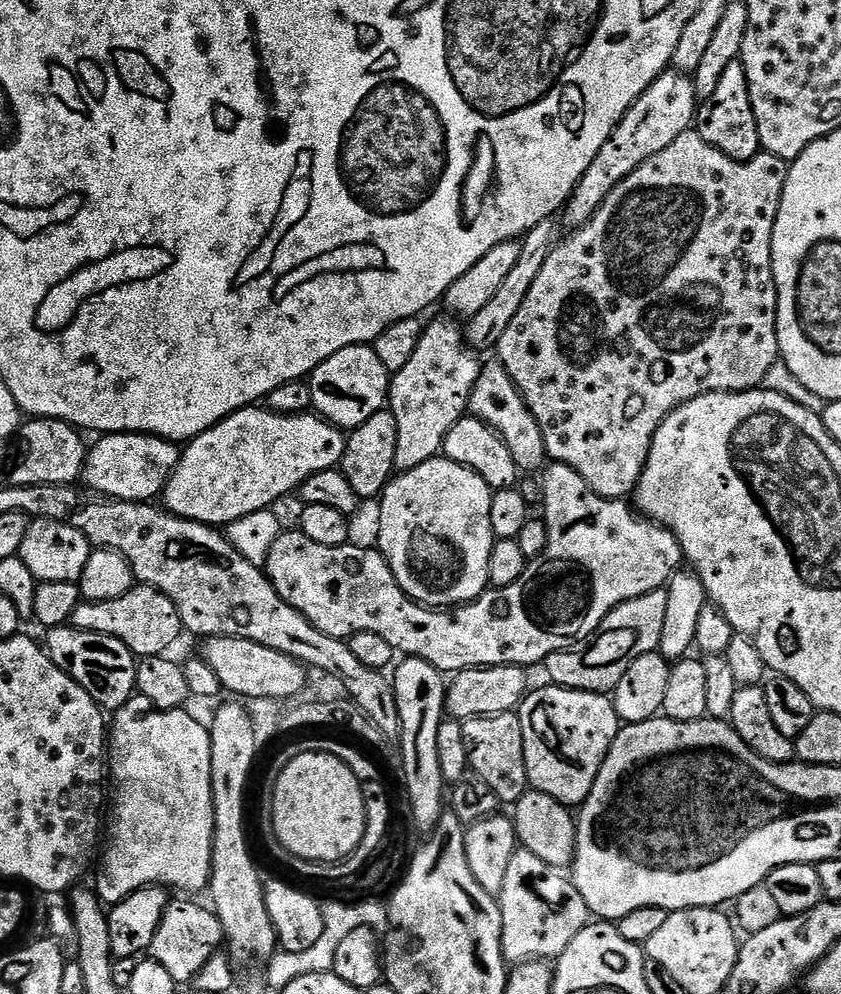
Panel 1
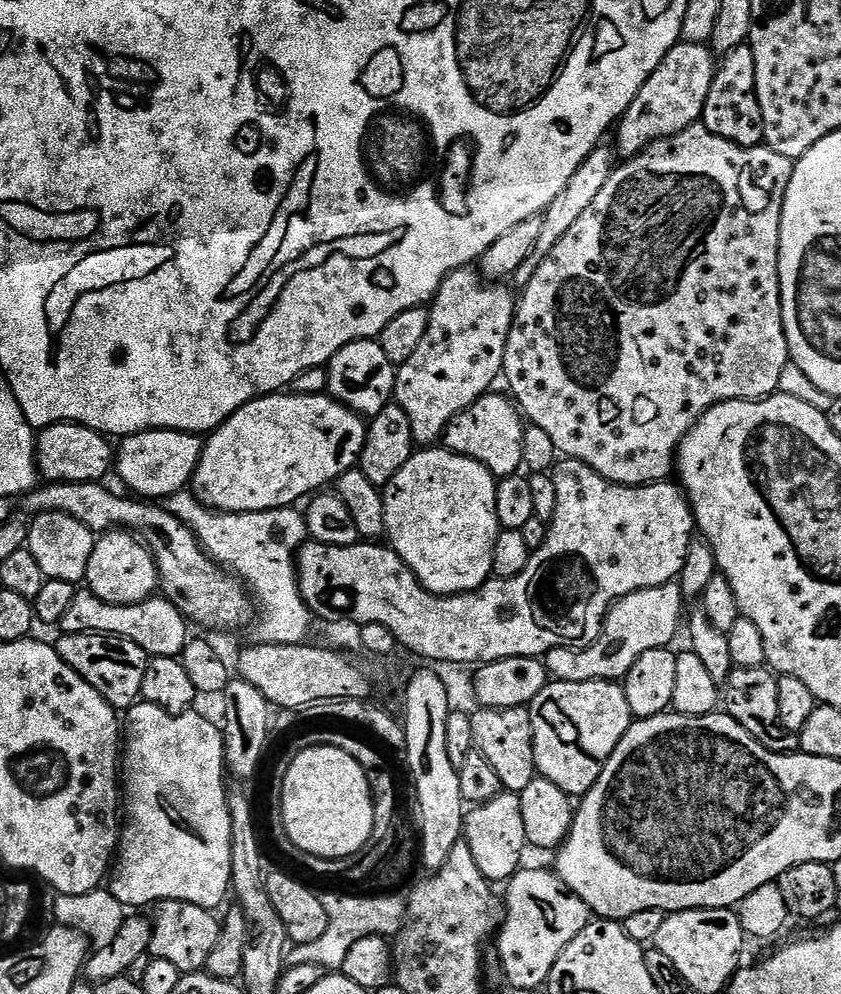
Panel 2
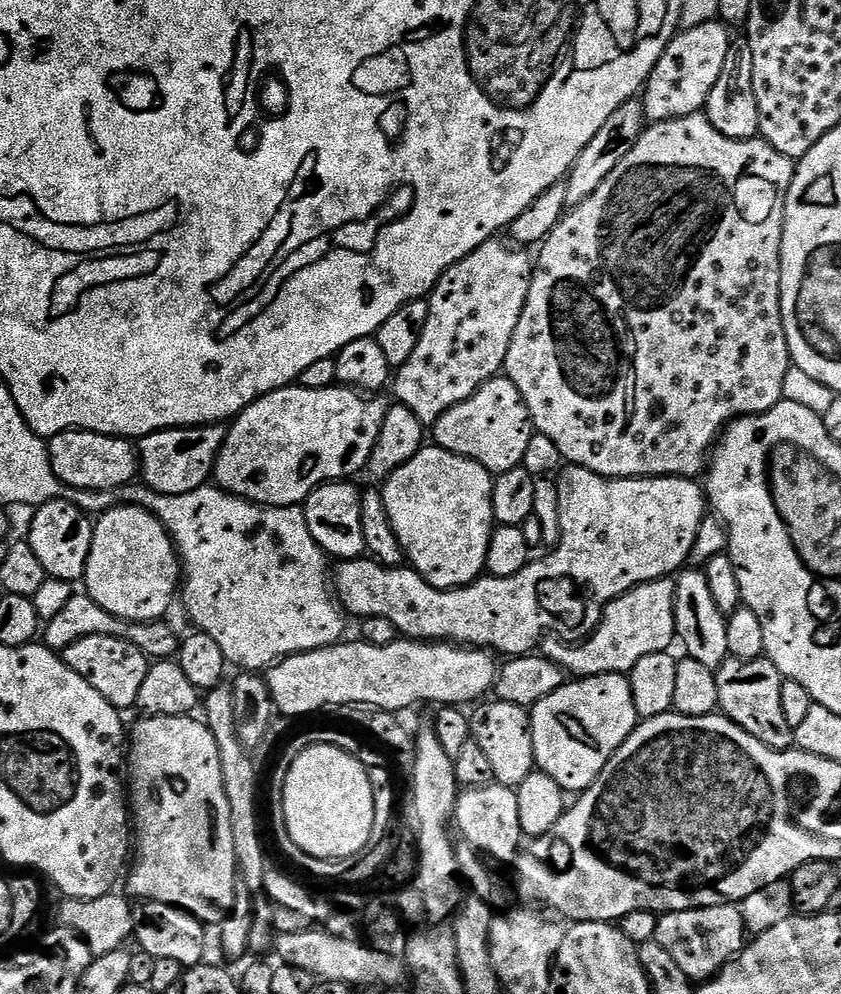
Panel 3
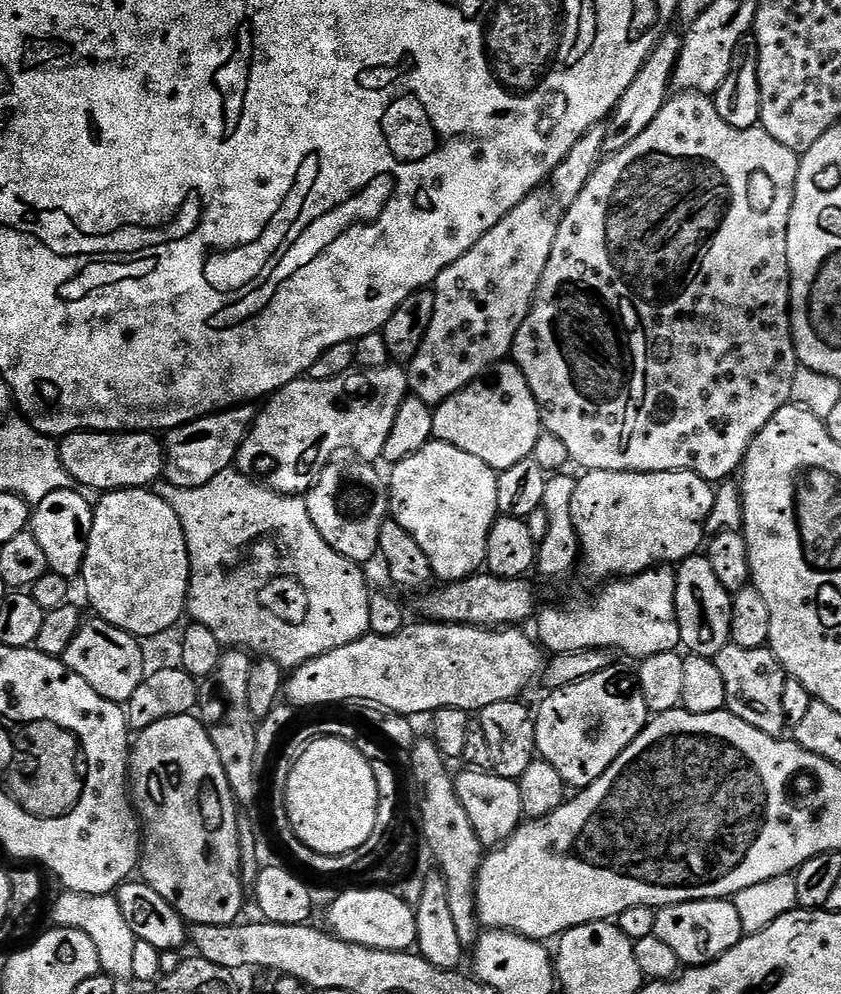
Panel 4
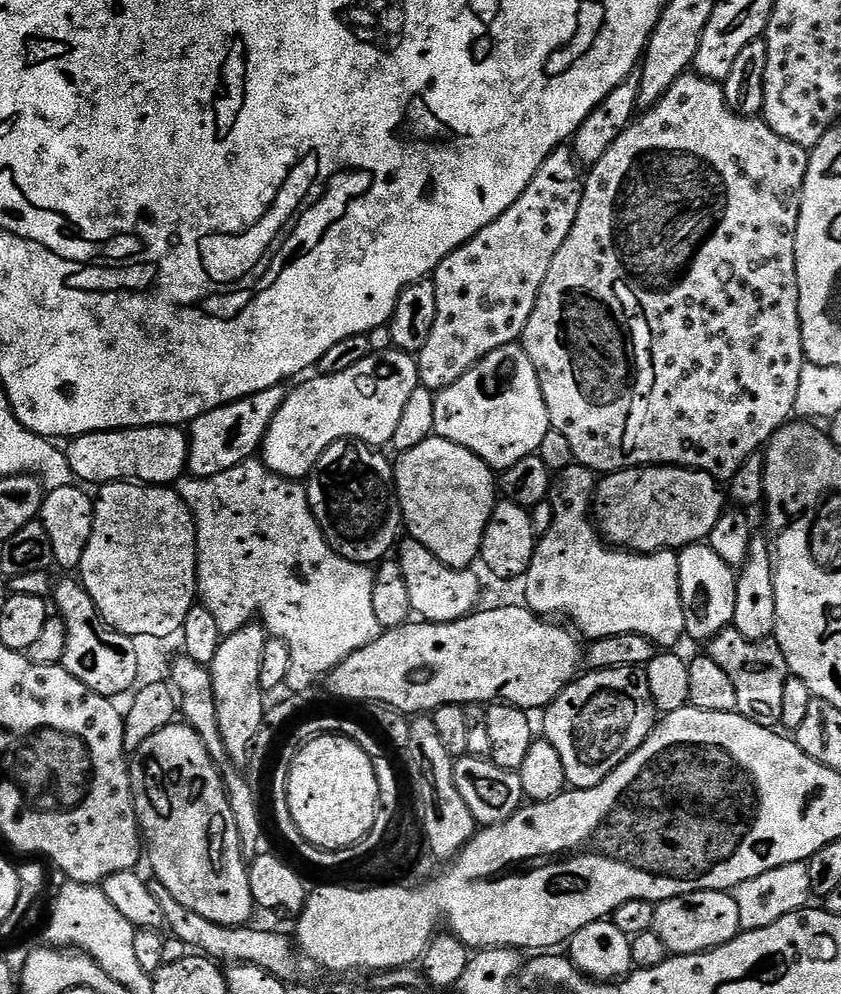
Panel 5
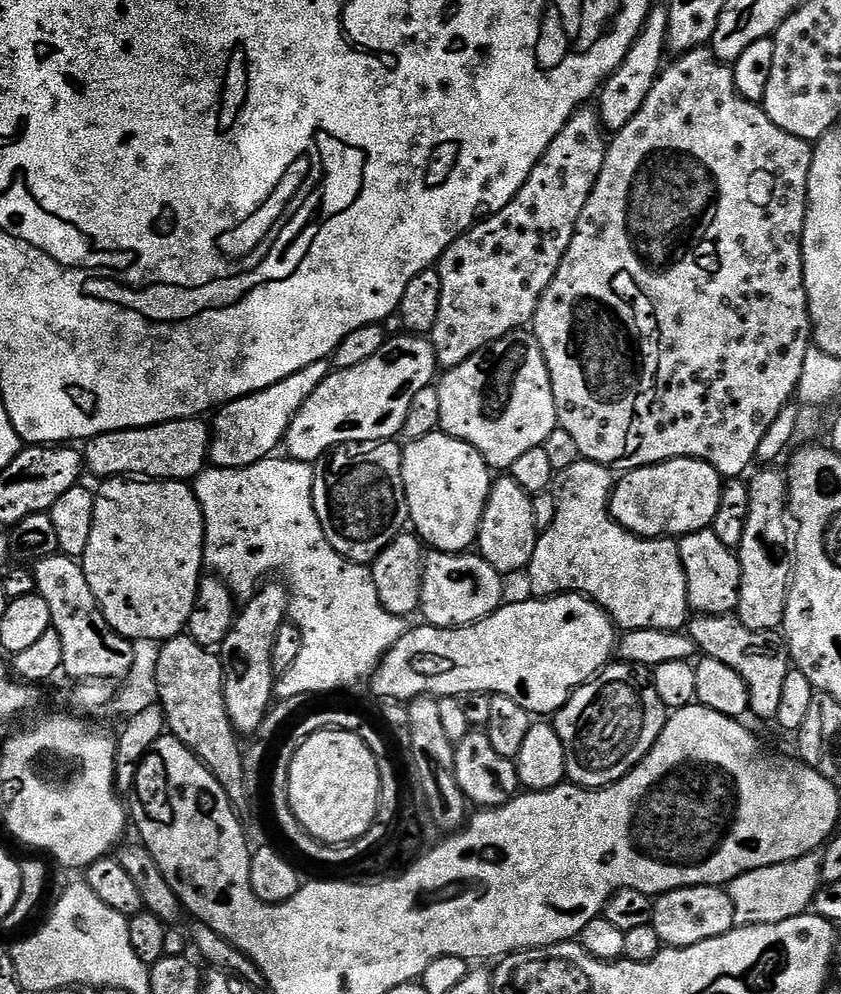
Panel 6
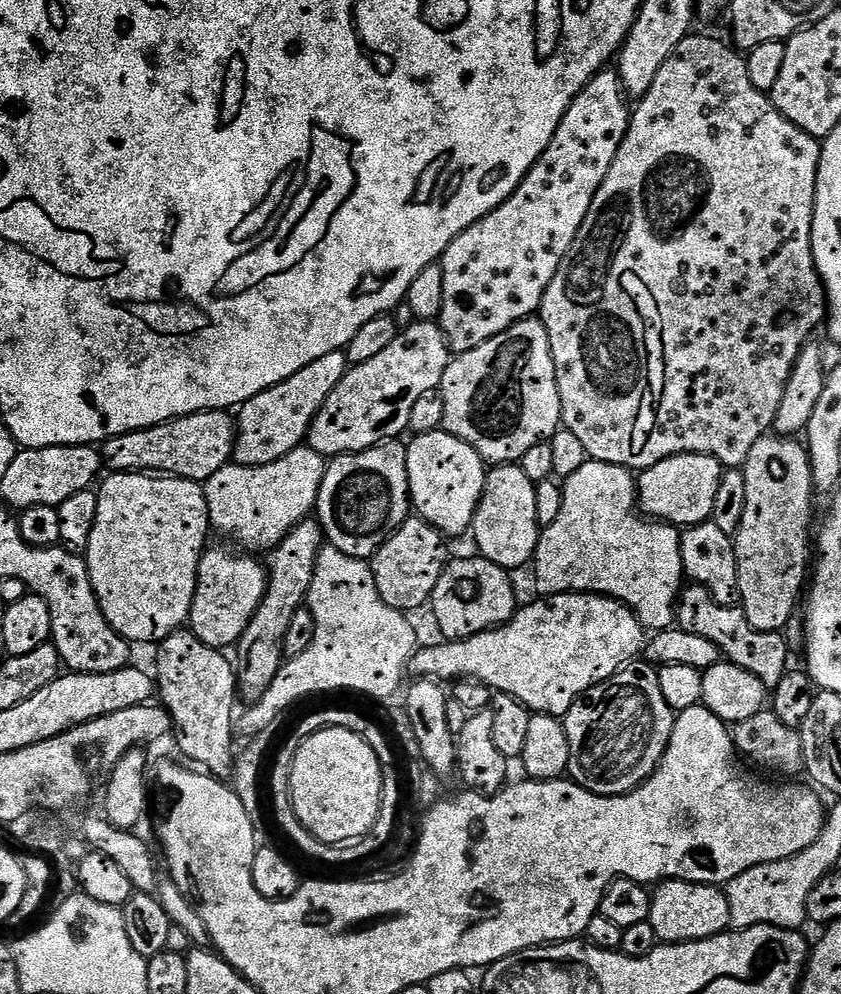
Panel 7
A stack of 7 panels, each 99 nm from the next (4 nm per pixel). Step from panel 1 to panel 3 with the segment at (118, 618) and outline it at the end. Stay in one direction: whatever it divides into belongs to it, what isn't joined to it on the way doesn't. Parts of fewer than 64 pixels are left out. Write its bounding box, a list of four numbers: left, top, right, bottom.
[42,594,178,658]

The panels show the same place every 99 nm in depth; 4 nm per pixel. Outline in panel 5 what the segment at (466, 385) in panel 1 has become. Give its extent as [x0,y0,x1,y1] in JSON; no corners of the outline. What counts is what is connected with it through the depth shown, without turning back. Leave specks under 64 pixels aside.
[418,150,584,393]

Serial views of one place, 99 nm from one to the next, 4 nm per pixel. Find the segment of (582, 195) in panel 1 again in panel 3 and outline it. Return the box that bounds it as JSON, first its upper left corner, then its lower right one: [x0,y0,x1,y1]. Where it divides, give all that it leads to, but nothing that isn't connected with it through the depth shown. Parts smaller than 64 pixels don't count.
[642,19,733,124]

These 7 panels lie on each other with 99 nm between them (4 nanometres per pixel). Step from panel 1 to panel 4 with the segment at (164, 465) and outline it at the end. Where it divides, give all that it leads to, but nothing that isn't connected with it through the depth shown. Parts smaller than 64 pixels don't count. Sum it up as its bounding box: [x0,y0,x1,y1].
[164,406,258,488]

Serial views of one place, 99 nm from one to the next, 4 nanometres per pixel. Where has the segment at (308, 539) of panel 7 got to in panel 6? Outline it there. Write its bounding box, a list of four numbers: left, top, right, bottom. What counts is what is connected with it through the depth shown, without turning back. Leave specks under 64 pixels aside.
[222,583,288,738]

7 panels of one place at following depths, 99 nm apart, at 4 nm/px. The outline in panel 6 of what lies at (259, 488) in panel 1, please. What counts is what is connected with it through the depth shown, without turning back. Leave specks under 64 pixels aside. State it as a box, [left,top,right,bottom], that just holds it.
[283,334,437,464]

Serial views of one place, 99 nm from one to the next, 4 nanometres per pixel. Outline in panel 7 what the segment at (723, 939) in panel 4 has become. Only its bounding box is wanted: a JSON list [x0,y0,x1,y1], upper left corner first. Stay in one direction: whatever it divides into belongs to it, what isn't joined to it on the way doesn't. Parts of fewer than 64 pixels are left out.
[648,880,730,944]

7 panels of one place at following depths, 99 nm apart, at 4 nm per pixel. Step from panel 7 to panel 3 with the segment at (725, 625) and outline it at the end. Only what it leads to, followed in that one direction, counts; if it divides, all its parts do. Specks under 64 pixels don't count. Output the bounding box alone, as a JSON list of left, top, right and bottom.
[715,655,794,752]

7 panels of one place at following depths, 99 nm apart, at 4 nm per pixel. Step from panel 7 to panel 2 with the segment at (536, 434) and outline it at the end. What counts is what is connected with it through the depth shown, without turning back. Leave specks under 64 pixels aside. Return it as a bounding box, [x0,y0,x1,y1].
[442,394,526,478]

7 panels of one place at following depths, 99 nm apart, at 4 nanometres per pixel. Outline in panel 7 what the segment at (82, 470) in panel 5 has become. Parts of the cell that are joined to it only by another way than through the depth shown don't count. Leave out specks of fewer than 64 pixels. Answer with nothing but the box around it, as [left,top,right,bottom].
[102,411,236,482]

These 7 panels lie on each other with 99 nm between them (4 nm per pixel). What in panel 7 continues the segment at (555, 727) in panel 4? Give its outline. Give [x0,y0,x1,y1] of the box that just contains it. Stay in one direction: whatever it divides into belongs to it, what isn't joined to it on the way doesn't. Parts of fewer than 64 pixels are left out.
[562,662,676,796]

